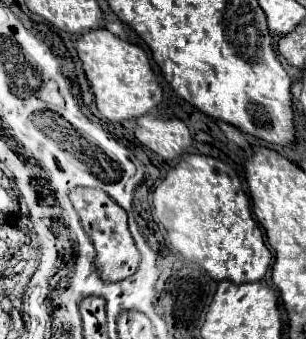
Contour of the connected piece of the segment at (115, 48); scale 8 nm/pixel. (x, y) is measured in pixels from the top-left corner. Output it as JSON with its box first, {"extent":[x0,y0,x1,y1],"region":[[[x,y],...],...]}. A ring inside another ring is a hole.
{"extent":[76,28,162,122],"region":[[[98,28],[78,38],[76,50],[82,60],[90,88],[96,96],[98,112],[106,120],[110,122],[134,120],[148,114],[152,108],[156,108],[162,102],[162,86],[158,84],[158,76],[154,74],[150,58],[144,48],[120,40],[106,28]]]}

